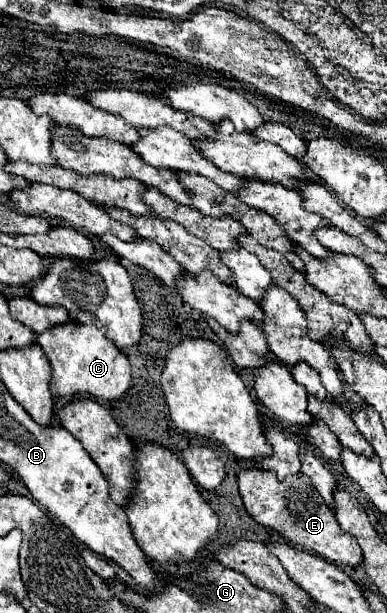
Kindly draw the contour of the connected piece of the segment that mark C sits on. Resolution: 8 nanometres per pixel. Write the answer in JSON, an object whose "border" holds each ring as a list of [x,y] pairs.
{"border":[[[75,320],[51,326],[37,334],[37,344],[43,348],[51,364],[49,390],[55,396],[91,394],[101,400],[117,400],[131,386],[131,366],[127,356],[105,338],[105,332],[93,324],[79,324]]]}

